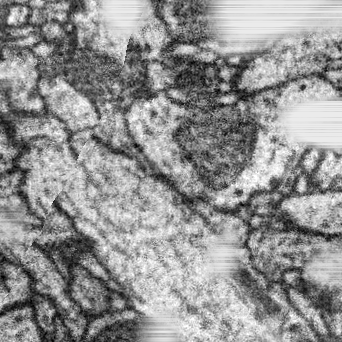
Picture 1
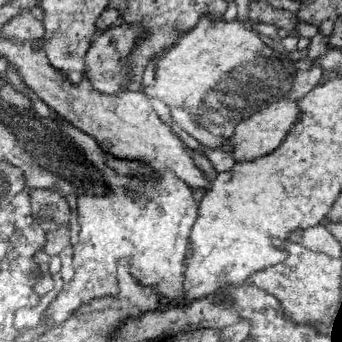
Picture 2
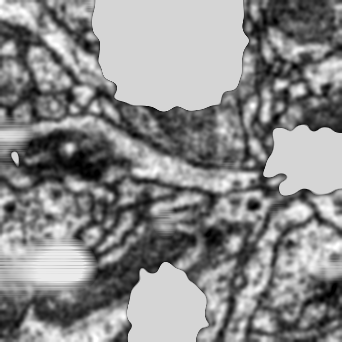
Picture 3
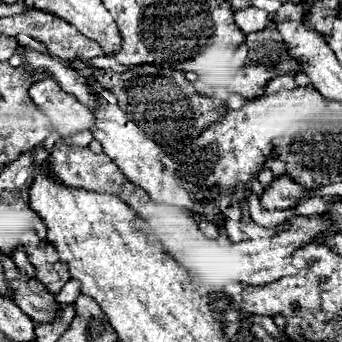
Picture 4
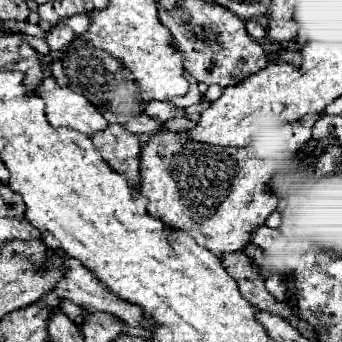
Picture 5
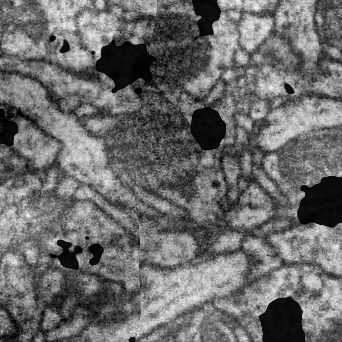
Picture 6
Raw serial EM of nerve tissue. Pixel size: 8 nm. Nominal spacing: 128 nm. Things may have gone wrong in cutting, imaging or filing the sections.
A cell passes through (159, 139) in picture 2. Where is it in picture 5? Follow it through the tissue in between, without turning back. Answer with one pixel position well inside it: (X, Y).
(277, 95)

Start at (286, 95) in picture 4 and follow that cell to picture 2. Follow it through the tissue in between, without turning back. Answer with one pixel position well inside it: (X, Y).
(147, 216)

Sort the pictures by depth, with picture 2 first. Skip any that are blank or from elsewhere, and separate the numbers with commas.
2, 5, 1, 4, 6, 3

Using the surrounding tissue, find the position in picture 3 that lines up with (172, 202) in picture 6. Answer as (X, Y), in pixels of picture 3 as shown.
(196, 161)

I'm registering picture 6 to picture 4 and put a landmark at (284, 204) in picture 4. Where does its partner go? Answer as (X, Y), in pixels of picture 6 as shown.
(285, 224)

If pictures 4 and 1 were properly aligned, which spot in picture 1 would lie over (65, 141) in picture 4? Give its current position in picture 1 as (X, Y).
(68, 135)

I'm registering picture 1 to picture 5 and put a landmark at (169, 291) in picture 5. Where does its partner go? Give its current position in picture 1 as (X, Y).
(184, 268)

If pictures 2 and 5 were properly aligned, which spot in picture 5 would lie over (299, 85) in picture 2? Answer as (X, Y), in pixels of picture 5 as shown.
(56, 74)

